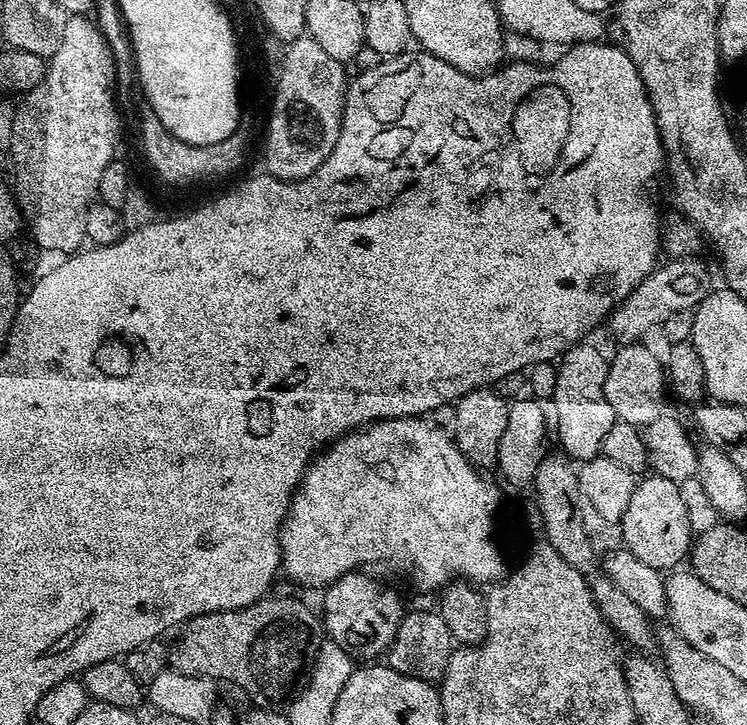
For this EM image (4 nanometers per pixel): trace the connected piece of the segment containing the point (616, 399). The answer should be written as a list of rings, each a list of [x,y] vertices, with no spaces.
[[[628,342],[615,357],[611,357],[607,374],[607,398],[616,411],[617,421],[633,426],[655,424],[665,415],[664,392],[666,396],[666,368],[644,345],[644,342]]]

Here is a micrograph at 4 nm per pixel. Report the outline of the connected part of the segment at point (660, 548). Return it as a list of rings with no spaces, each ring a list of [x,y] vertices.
[[[655,474],[645,475],[636,485],[630,498],[630,506],[619,522],[618,531],[624,535],[623,547],[632,552],[634,558],[646,562],[646,566],[672,570],[683,565],[680,563],[683,560],[685,563],[689,555],[694,543],[694,533],[686,518],[686,505],[682,503],[680,485],[670,478]]]

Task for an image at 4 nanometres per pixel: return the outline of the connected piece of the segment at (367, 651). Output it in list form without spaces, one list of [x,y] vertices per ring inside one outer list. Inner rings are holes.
[[[357,570],[327,585],[322,611],[322,628],[327,639],[336,643],[356,662],[372,662],[383,657],[398,634],[398,626],[406,608],[400,605],[400,596],[376,584],[372,574]]]

